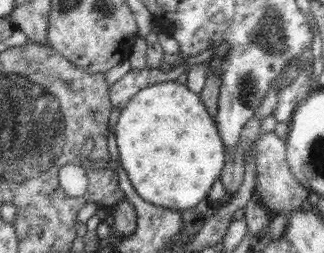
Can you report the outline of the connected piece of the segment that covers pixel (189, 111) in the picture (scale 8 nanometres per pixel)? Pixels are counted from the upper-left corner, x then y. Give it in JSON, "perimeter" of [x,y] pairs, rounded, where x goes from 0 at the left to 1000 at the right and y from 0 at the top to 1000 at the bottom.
{"perimeter":[[[540,312],[444,344],[444,352],[432,352],[414,383],[404,383],[401,399],[389,411],[389,423],[370,435],[364,482],[355,502],[355,538],[364,597],[370,605],[370,640],[377,640],[377,664],[389,672],[395,708],[401,711],[407,739],[414,739],[417,759],[444,787],[444,794],[519,826],[556,830],[565,838],[574,826],[605,818],[623,787],[642,787],[642,759],[648,755],[654,727],[682,696],[685,664],[698,652],[691,561],[679,542],[676,510],[670,506],[664,474],[654,470],[654,458],[639,443],[639,423],[623,407],[614,372],[586,360],[586,348],[574,344],[574,332],[549,332]]]}

